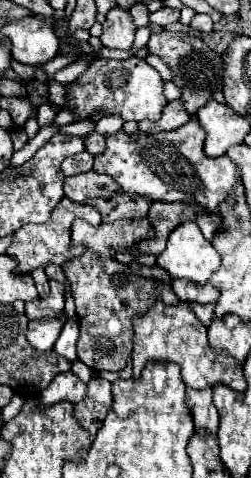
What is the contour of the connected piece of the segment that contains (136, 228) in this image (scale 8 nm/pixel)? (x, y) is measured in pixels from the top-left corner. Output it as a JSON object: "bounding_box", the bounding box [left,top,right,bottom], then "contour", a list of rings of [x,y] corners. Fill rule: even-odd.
{"bounding_box":[71,219,155,257],"contour":[[[75,219],[71,239],[73,243],[81,243],[95,253],[105,253],[109,257],[115,257],[117,251],[113,247],[129,249],[137,241],[153,235],[155,231],[149,219],[139,219],[139,221],[119,219],[115,223],[101,223],[97,227],[93,227],[91,223],[85,223],[83,219]]]}

